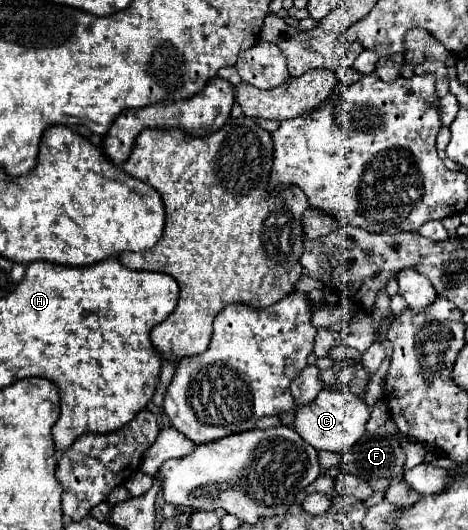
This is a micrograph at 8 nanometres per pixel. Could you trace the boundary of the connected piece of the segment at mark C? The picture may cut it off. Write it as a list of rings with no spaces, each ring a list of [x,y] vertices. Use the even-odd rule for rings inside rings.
[[[323,389],[315,401],[299,405],[295,409],[295,421],[293,427],[295,431],[317,451],[349,451],[353,443],[365,433],[365,423],[369,421],[369,411],[367,405],[361,397],[351,395],[349,391],[343,389]]]

